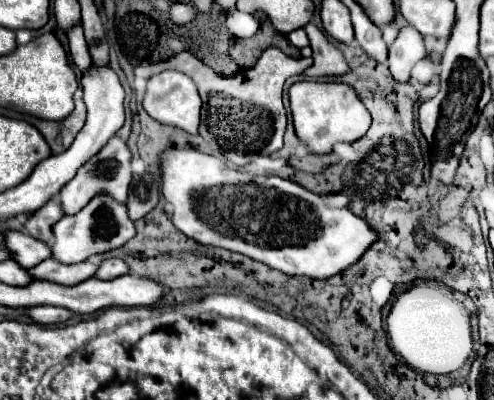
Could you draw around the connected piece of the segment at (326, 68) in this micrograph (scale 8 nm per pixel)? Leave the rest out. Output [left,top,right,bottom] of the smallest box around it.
[304,25,348,77]

